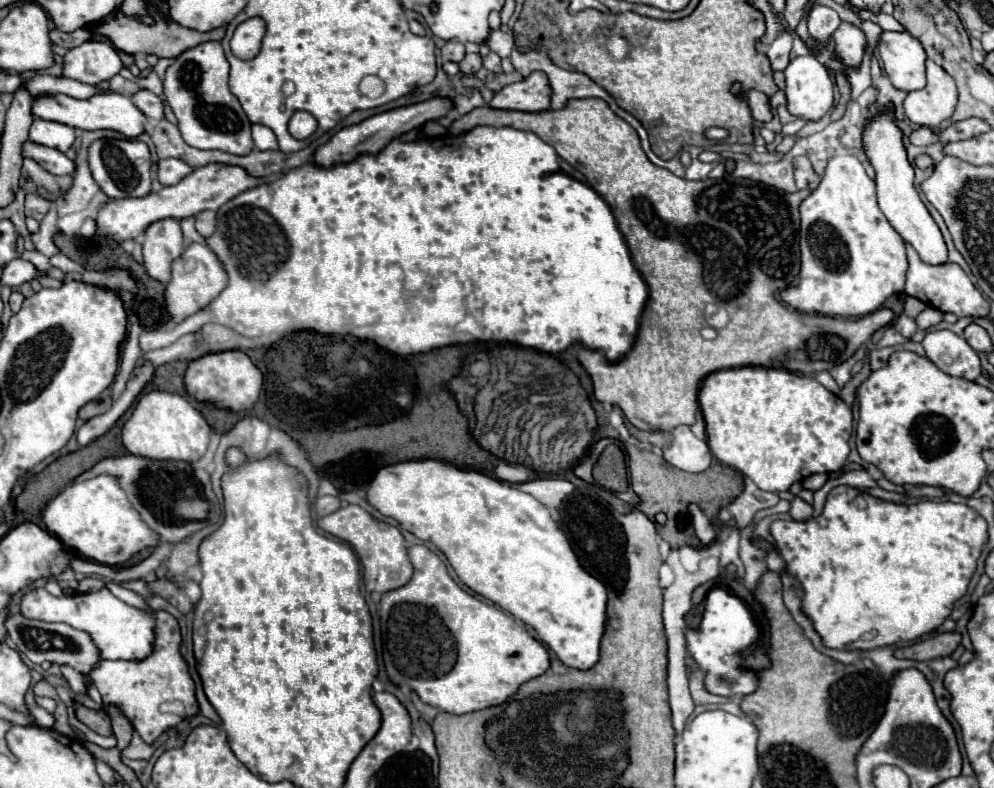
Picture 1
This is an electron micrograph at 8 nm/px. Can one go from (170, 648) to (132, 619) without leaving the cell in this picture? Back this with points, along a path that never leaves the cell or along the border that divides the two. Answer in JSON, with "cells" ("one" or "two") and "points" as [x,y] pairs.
{"cells":"two","points":[[101,660],[141,661],[152,653],[155,639],[155,621],[153,617],[145,611],[140,611],[124,603],[124,601],[106,588]]}

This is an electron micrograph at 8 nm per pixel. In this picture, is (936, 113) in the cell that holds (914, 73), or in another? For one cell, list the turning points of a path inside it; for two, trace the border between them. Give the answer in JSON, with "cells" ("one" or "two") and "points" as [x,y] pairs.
{"cells":"two","points":[[907,94],[910,91],[923,89],[926,86],[927,75],[925,74],[925,62],[927,58]]}

